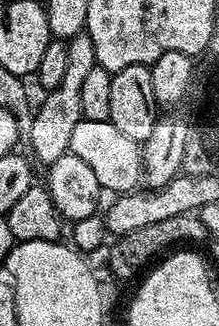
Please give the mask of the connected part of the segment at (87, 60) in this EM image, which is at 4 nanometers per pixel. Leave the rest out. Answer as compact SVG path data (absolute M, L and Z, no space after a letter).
M88 33L76 35L74 39L68 40L68 45L67 70L63 73L59 85L55 85L55 89L46 91L46 99L32 112L32 118L27 123L27 143L29 139L29 147L34 155L32 158L38 164L41 162L43 165L50 165L70 152L71 133L75 133L75 125L79 125L83 113L83 84L91 69L98 67L95 45L91 45Z

